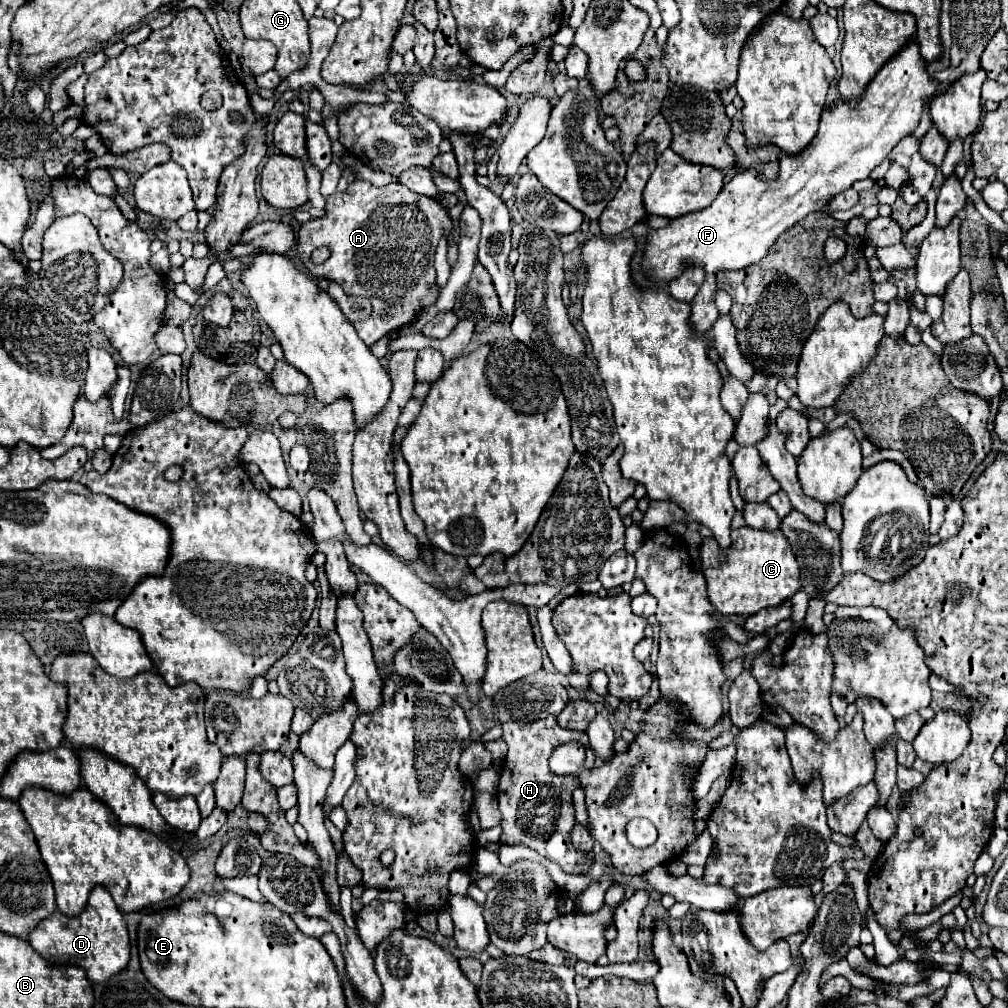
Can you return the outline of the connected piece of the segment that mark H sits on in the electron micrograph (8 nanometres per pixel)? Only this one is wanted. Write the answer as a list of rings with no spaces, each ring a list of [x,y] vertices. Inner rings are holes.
[[[548,716],[544,720],[536,720],[530,724],[522,722],[506,722],[502,724],[502,740],[508,744],[508,756],[502,764],[502,778],[498,784],[498,806],[502,812],[502,842],[508,846],[528,846],[542,856],[548,856],[556,864],[568,864],[572,874],[584,874],[594,864],[592,860],[578,862],[572,866],[568,860],[570,846],[570,830],[576,824],[574,806],[572,806],[572,792],[578,788],[578,778],[562,778],[554,774],[548,766],[550,754],[558,744],[564,742],[580,742],[588,750],[588,768],[594,766],[596,756],[594,750],[588,746],[588,736],[584,732],[572,732],[558,726],[556,716]]]

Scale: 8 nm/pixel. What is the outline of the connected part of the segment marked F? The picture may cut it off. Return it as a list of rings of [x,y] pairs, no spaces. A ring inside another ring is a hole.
[[[912,40],[906,48],[900,50],[898,56],[894,56],[886,66],[876,74],[876,78],[868,84],[866,94],[862,94],[860,102],[844,102],[836,100],[834,106],[826,108],[820,118],[820,130],[810,142],[810,146],[796,154],[780,154],[780,174],[772,182],[764,182],[756,178],[756,170],[744,170],[738,172],[730,182],[726,182],[716,196],[716,200],[698,212],[690,212],[686,216],[670,220],[666,228],[652,230],[646,236],[646,246],[642,254],[642,268],[646,276],[654,282],[670,282],[676,278],[684,268],[688,266],[700,266],[708,274],[716,274],[720,270],[742,270],[750,264],[760,262],[768,248],[774,244],[774,240],[788,228],[792,228],[796,222],[806,218],[812,212],[826,210],[826,202],[834,198],[834,194],[840,194],[842,190],[848,190],[856,180],[864,180],[870,176],[870,172],[890,154],[890,150],[908,136],[920,122],[922,106],[926,98],[934,98],[936,82],[930,80],[926,72],[926,62],[922,60],[918,52],[918,44]]]

